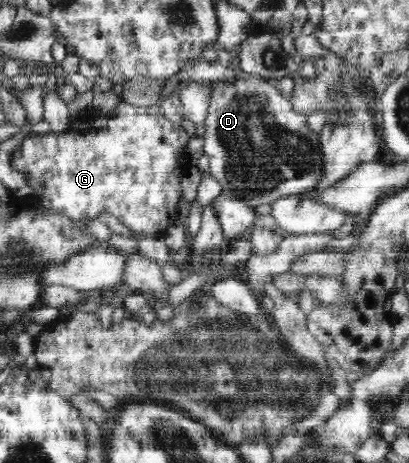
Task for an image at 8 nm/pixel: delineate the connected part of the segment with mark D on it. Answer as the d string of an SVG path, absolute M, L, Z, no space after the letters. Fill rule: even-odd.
M251 74L246 81L223 83L212 81L212 95L205 121L203 151L210 158L207 173L222 186L223 196L238 199L250 206L266 205L287 195L312 190L325 174L325 157L320 139L306 125L306 115L292 111L292 101L286 101L272 85Z

